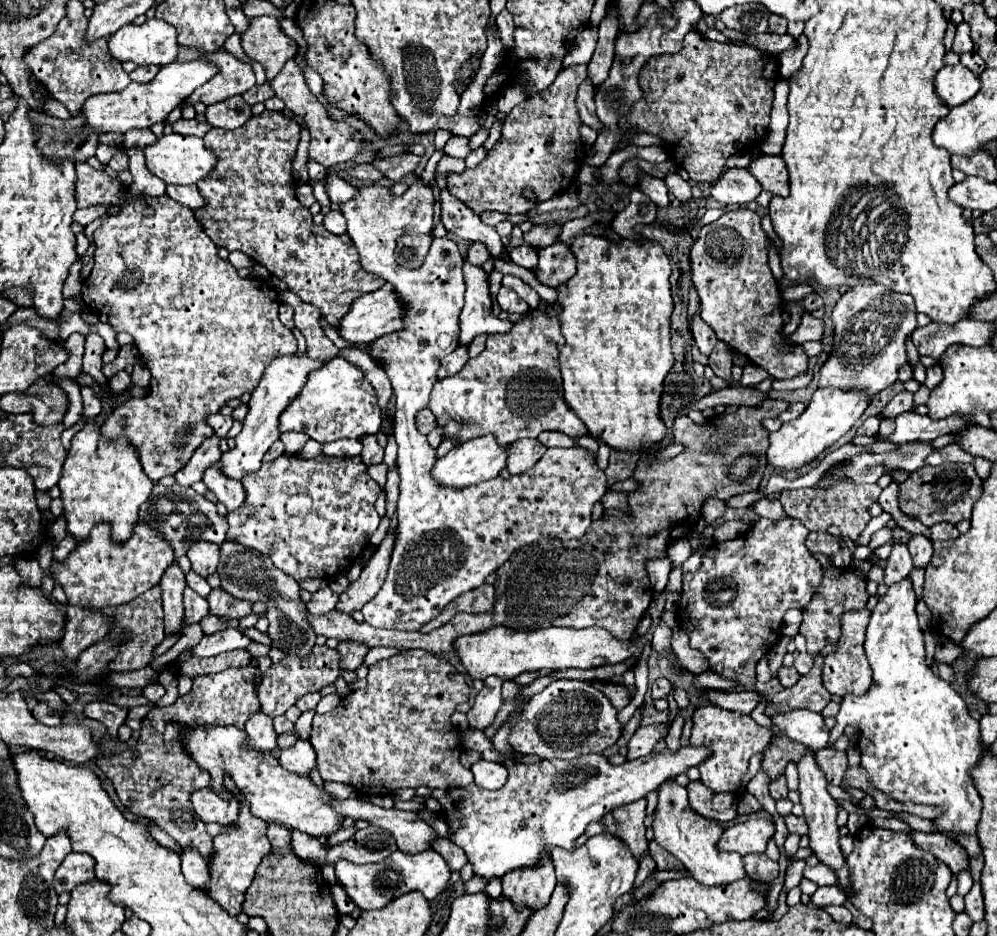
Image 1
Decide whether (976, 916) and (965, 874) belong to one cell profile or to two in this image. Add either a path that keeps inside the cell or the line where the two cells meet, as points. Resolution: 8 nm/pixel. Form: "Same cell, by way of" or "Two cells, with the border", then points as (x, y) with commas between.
Two cells, with the border (964, 897), (971, 891), (971, 888), (973, 887), (974, 883)

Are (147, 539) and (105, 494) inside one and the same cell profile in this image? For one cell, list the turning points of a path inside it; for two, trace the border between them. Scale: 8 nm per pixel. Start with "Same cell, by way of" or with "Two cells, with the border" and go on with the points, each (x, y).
Two cells, with the border (97, 526), (102, 522), (107, 522), (111, 526), (111, 540), (117, 544), (126, 544), (126, 541), (129, 541), (130, 537), (133, 536), (138, 521)

